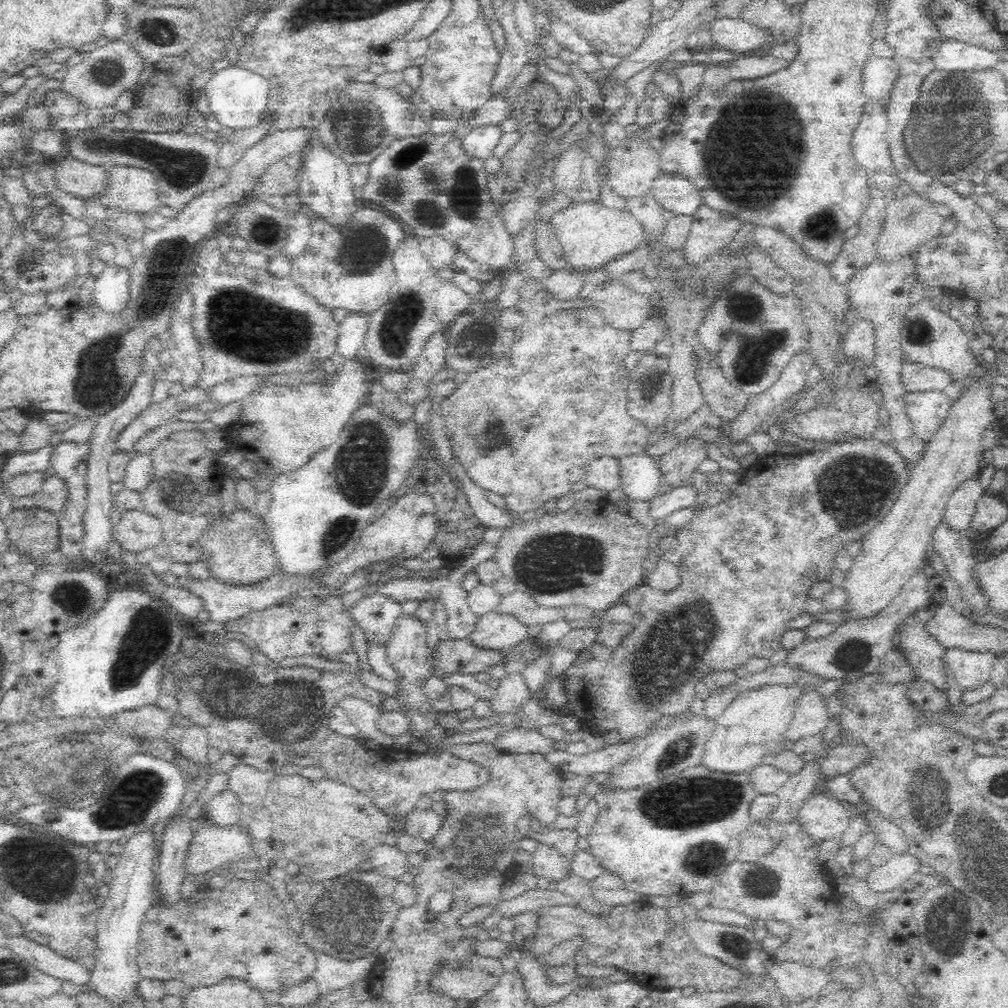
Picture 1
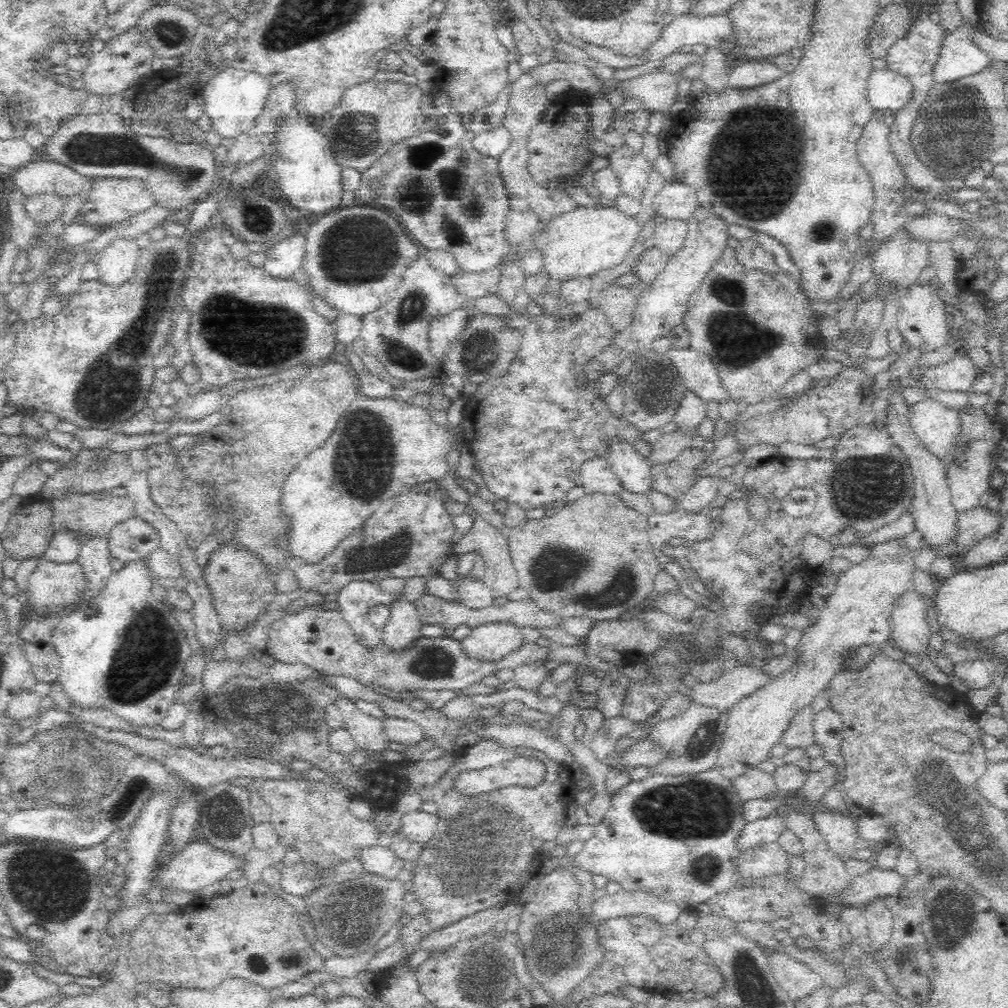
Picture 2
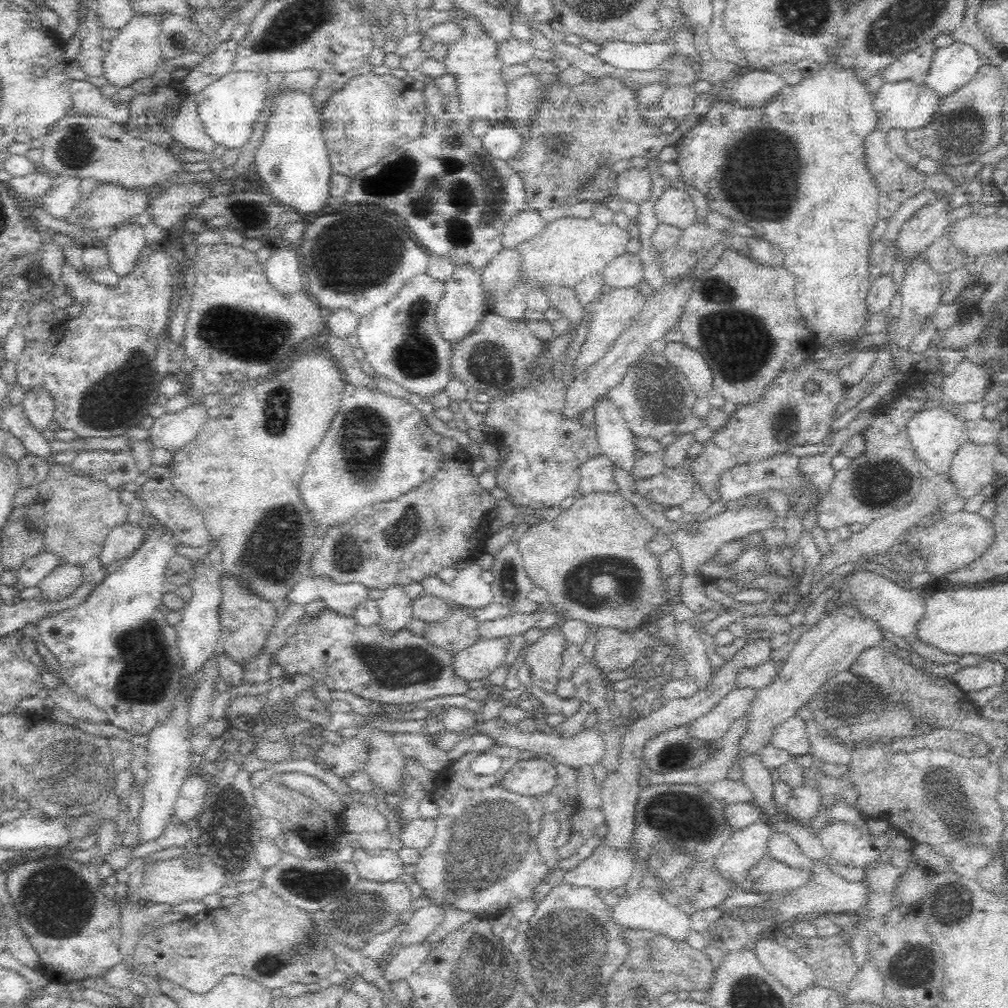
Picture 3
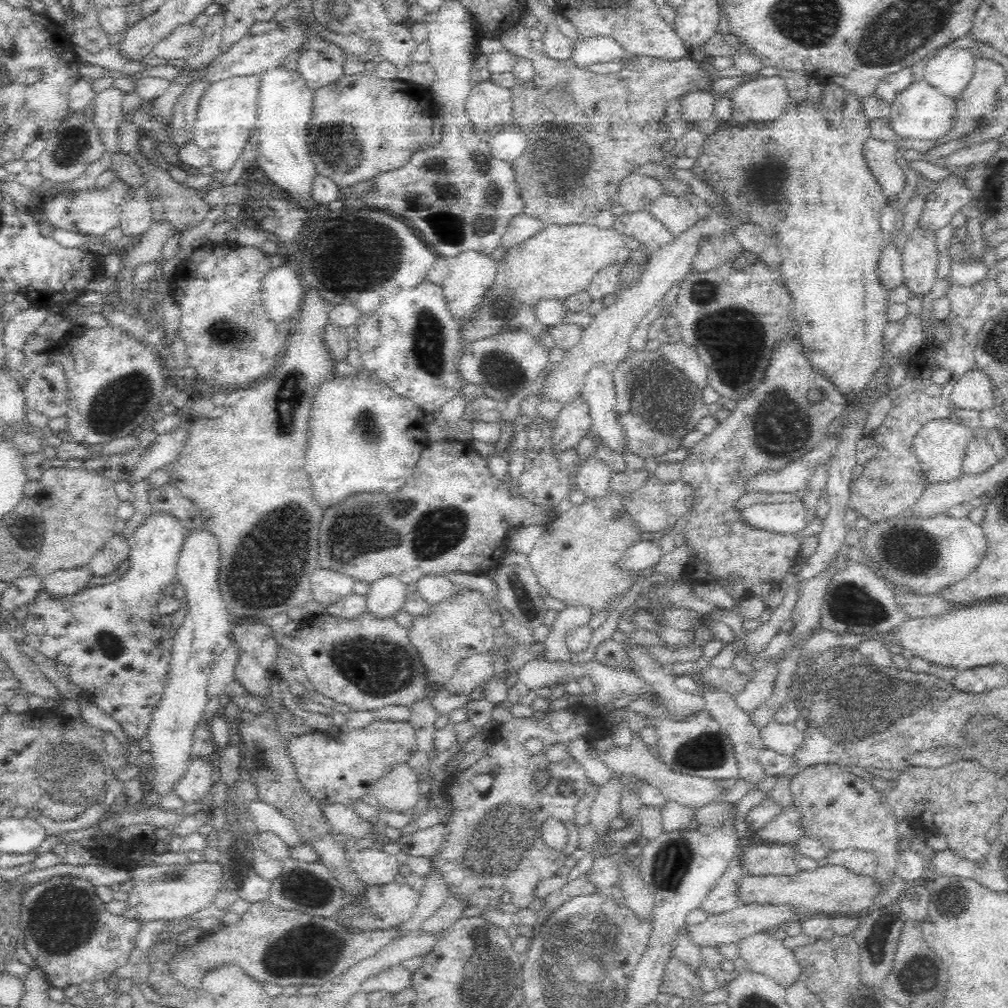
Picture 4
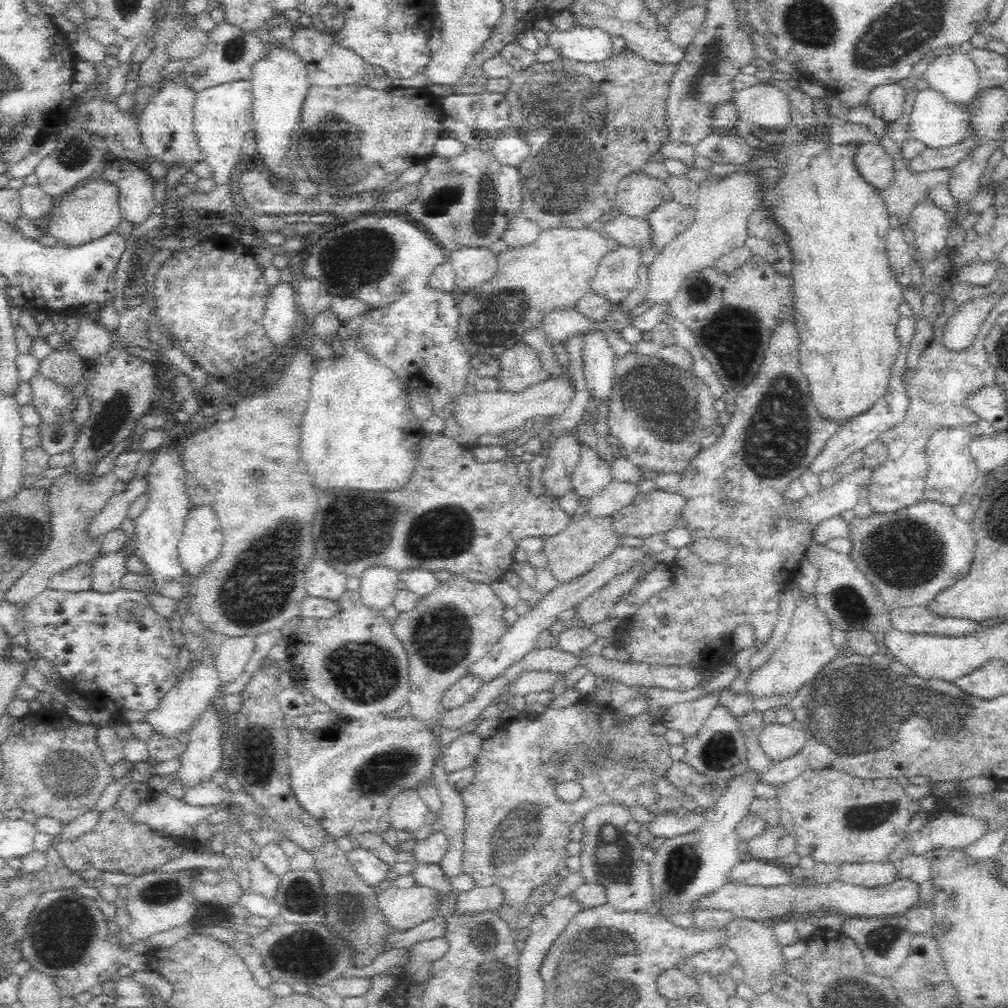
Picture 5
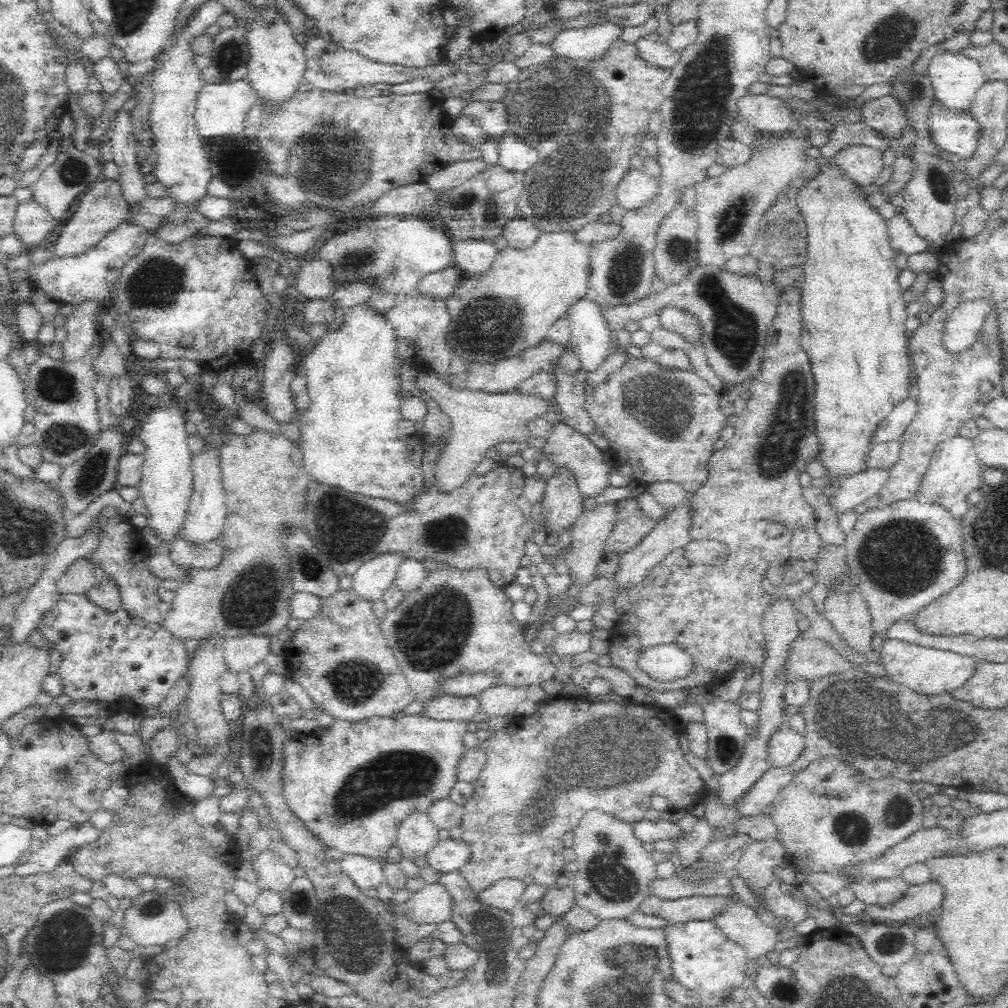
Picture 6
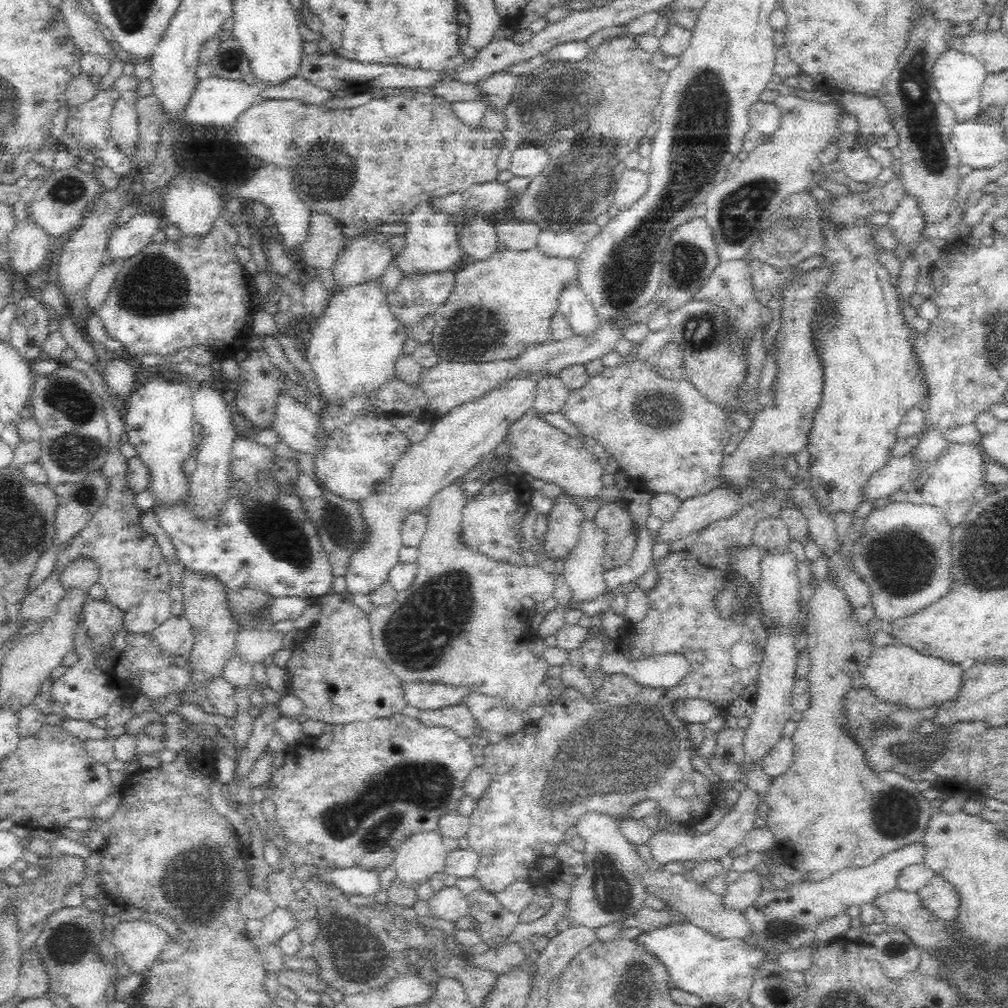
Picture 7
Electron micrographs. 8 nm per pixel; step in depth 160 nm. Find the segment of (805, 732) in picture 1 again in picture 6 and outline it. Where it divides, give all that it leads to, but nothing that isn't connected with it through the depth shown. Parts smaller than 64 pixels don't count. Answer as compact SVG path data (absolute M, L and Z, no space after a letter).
M788 722L774 731L767 740L767 759L770 767L790 764L804 750L805 735L790 728Z

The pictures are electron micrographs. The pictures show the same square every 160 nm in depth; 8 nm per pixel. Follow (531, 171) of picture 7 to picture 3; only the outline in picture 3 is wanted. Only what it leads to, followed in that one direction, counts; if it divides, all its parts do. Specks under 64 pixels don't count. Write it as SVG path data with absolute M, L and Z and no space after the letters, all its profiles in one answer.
M508 122L503 126L500 124L491 127L481 137L481 145L492 161L509 162L519 152L522 144L524 142L521 140L520 133Z

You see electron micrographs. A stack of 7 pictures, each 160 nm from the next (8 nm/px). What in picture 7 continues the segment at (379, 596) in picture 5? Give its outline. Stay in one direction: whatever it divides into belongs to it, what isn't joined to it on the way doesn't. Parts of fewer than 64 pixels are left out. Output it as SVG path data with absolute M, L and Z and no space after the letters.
M534 374L530 377L512 378L508 384L501 386L498 390L493 390L482 398L454 407L447 412L442 418L439 418L431 426L430 431L424 439L412 446L400 457L397 465L394 466L393 474L389 480L372 496L364 498L361 502L363 507L363 516L366 518L367 540L351 559L348 573L344 576L346 579L346 592L350 594L369 595L373 593L380 585L389 580L389 573L399 564L399 552L403 546L402 541L402 524L406 520L410 511L420 510L429 506L434 494L442 491L455 478L464 475L470 471L473 466L486 460L485 456L492 452L507 435L509 426L522 418L526 413L532 413L532 401L535 393L535 384L548 374Z

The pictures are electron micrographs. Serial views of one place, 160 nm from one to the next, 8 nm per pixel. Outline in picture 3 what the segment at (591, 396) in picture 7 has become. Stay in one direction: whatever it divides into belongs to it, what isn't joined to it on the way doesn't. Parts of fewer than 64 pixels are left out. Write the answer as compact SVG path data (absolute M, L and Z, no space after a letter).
M650 348L628 368L622 380L607 392L608 399L621 412L631 433L637 437L660 440L692 414L698 398L686 377L667 360L664 354Z

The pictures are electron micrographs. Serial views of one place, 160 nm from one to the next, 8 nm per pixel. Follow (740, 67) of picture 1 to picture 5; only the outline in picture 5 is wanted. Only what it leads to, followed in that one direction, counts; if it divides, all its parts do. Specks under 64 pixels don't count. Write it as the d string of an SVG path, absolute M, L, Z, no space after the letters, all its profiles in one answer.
M750 86L734 92L731 100L740 120L750 120L756 127L783 130L792 123L790 101L778 86Z

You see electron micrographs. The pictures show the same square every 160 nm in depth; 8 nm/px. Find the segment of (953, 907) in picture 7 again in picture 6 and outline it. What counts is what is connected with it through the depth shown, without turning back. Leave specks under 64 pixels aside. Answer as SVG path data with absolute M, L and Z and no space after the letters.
M932 880L924 884L908 885L904 894L884 906L864 903L863 918L874 922L891 920L898 924L917 916L934 916L940 909L942 895L942 886Z

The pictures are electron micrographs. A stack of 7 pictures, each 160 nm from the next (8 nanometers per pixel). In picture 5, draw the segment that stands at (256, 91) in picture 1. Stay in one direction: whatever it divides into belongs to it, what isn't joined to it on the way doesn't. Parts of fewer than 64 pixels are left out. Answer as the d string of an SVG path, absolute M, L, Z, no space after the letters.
M238 80L206 88L196 95L193 108L193 127L197 145L203 160L210 167L211 180L224 185L240 160L246 133L252 133L253 126L253 84L247 80Z

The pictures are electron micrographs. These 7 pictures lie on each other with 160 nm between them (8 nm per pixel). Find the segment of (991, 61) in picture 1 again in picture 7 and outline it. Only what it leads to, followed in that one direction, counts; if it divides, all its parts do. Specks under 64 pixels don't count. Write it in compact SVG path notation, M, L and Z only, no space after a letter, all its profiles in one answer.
M950 48L943 51L936 58L931 71L932 83L940 99L955 112L957 122L978 119L980 90L984 87L986 78L989 76L984 65L968 54L963 54Z

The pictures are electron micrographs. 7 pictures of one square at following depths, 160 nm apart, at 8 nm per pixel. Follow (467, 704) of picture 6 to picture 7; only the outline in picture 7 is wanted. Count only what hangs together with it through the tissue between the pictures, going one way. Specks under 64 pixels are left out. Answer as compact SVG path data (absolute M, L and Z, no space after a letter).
M464 703L439 709L421 710L417 719L426 726L450 727L460 737L470 740L474 740L474 730L478 728L478 722L474 719L470 707Z

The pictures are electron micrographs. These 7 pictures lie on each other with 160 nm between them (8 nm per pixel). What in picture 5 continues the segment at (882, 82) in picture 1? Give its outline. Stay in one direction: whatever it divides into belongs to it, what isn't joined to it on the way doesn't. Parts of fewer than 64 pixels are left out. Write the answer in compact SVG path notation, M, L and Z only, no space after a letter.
M932 88L920 90L907 104L908 136L930 148L950 146L960 142L970 129L969 114L965 105L957 105Z

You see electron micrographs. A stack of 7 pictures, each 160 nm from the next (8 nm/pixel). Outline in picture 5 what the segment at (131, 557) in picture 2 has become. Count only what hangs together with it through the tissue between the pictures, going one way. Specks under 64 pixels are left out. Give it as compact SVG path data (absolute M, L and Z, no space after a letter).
M110 551L98 555L90 564L92 568L91 588L95 591L111 591L123 588L121 579L128 574L127 557L121 551Z

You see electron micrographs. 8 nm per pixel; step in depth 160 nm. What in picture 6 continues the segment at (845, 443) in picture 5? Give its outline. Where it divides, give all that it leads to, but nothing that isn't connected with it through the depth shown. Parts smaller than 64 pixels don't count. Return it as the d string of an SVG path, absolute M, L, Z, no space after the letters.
M912 396L902 399L883 421L880 421L871 436L872 443L898 441L917 411L917 404Z

